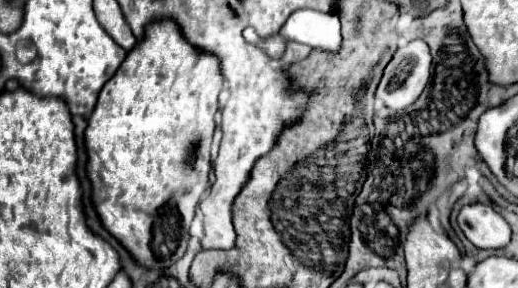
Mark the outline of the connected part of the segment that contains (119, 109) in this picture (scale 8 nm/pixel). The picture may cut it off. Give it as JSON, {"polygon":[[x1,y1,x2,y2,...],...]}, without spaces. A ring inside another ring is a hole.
{"polygon":[[172,19,152,21,142,39,128,51,118,73,102,87,94,113,86,127,88,177,94,187,110,187,100,203,104,227,122,241,122,245,148,269,164,269,176,263,188,243,188,229,200,195,208,187,210,145,214,133,214,115,218,95,224,87,224,75,218,57,190,45]]}

